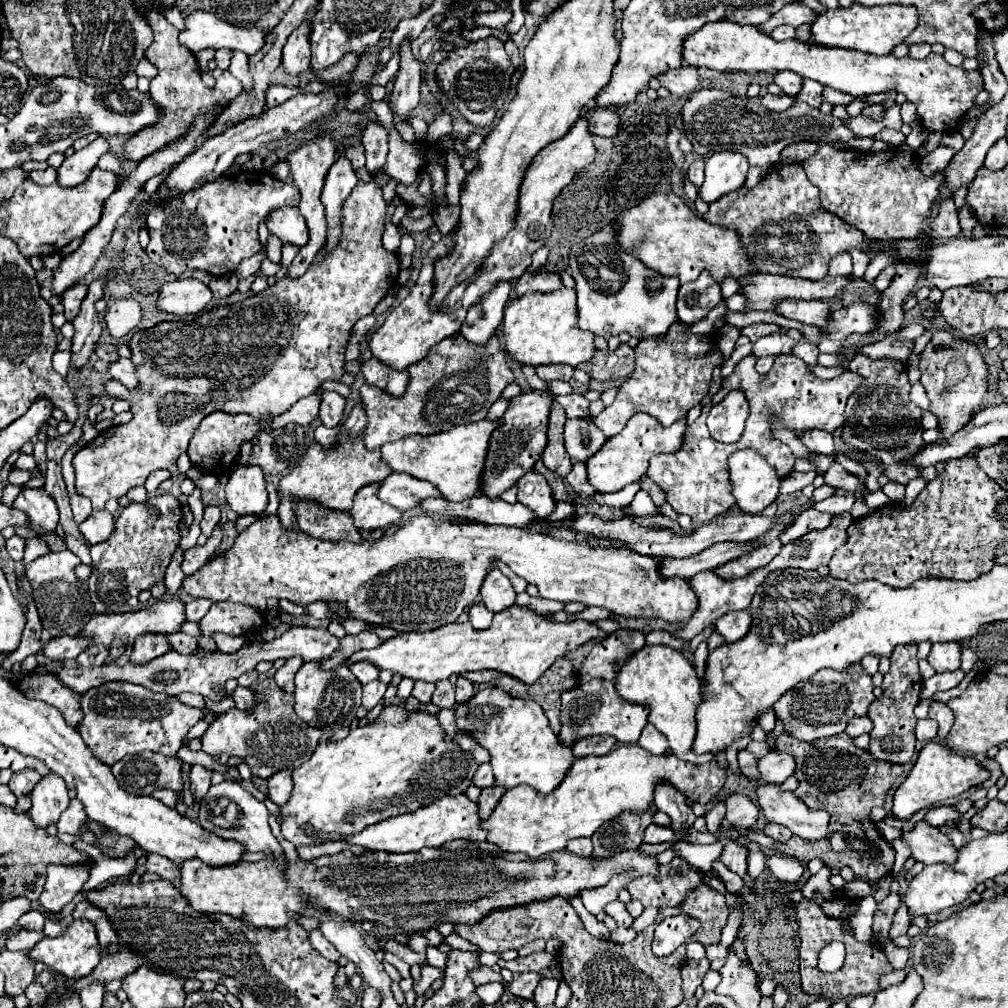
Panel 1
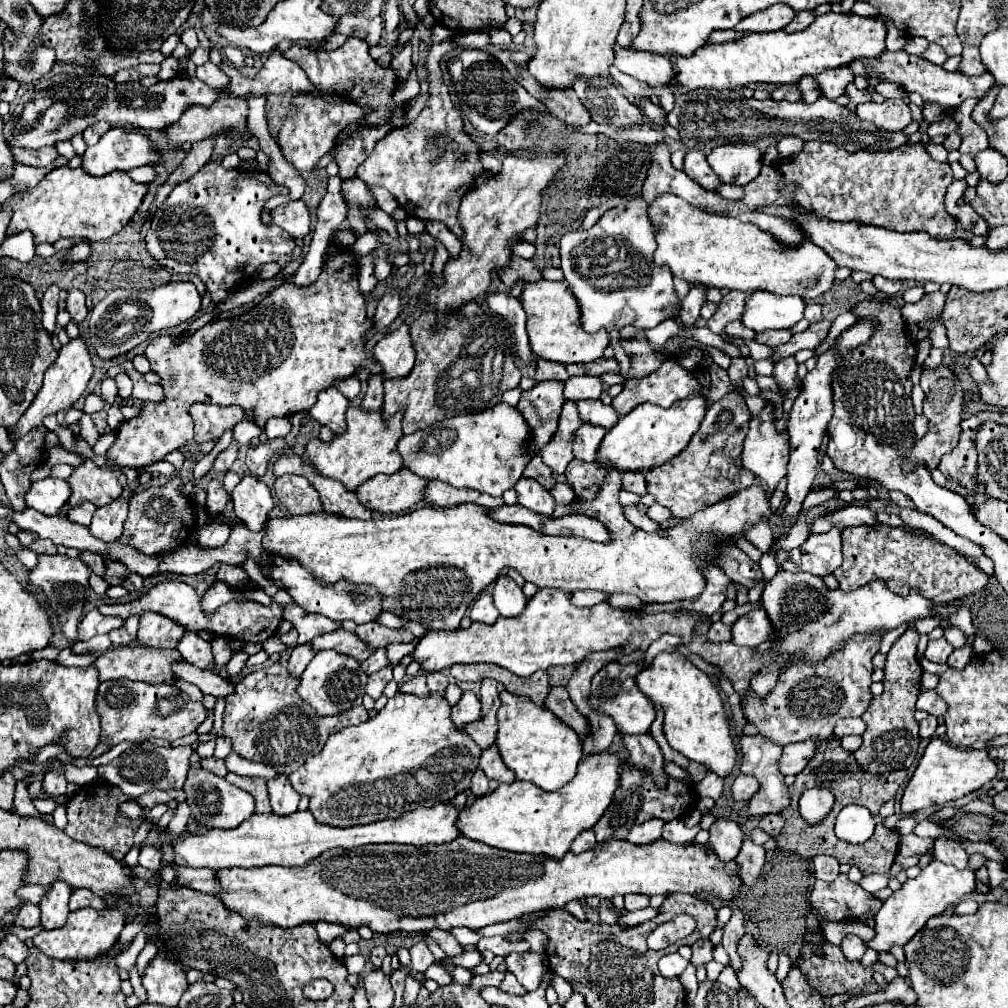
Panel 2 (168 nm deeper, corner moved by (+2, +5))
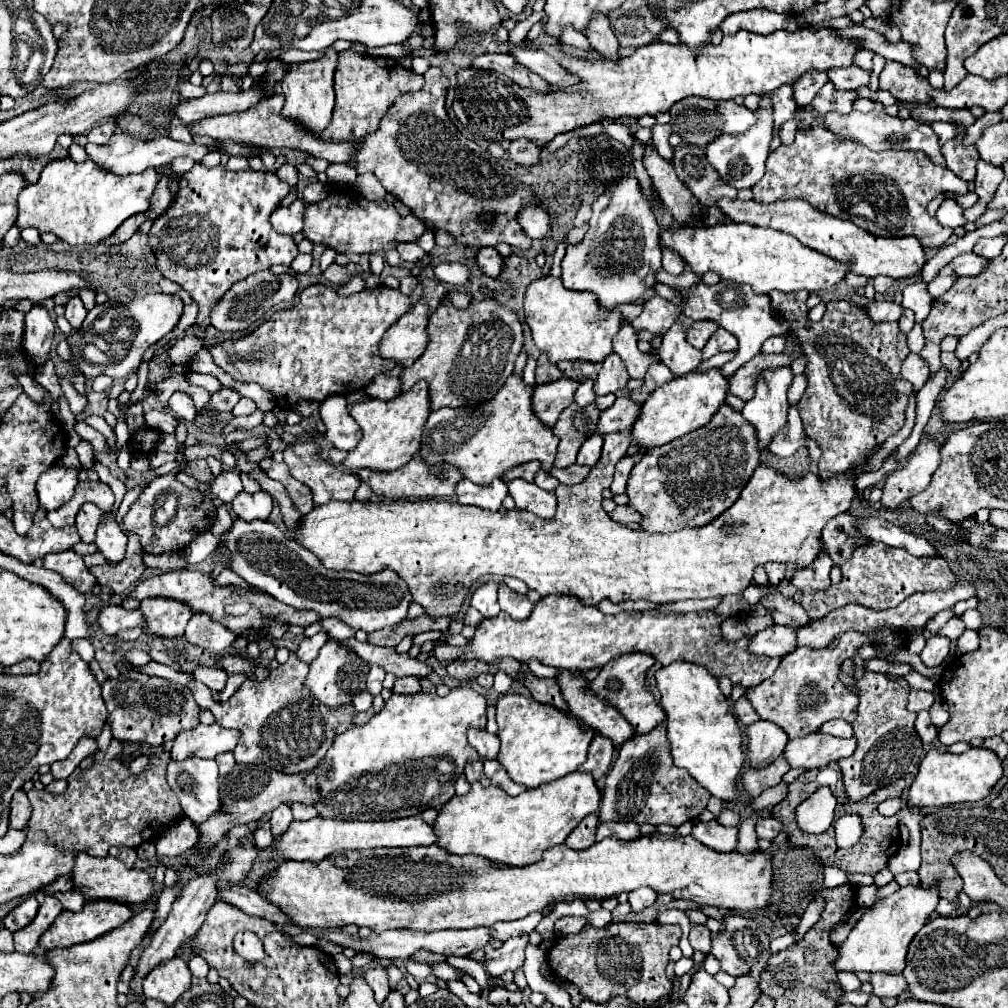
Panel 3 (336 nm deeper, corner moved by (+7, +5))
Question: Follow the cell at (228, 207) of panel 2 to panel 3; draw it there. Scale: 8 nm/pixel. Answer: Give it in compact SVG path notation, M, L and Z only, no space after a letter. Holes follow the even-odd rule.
M195 162L195 166L181 176L179 186L181 190L177 200L159 218L155 218L149 232L149 244L157 256L157 268L161 270L161 274L177 282L197 304L199 314L195 326L205 332L209 328L209 310L213 302L217 302L217 298L221 298L221 294L225 294L225 290L229 290L233 282L255 274L257 270L269 270L275 264L291 266L291 262L299 254L293 238L275 232L269 222L269 216L279 206L281 198L289 192L297 192L297 188L279 180L273 172L231 172L225 166L207 168L201 162Z

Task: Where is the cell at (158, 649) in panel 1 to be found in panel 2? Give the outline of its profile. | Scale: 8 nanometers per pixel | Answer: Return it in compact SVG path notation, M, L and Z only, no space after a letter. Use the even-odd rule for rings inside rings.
M142 614L138 626L138 644L148 648L176 648L182 634L182 626L162 618L162 614Z

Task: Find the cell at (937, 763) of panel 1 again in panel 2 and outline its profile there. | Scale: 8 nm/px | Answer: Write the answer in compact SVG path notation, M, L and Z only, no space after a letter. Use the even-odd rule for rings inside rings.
M934 736L930 740L930 744L926 746L918 768L914 770L910 782L904 788L902 800L900 800L900 808L904 814L912 814L920 808L928 808L928 806L942 806L950 800L962 798L978 788L982 788L986 782L990 782L996 776L996 764L992 762L992 758L988 756L988 752L984 750L962 750L962 748L954 748L948 742L944 742L942 738Z

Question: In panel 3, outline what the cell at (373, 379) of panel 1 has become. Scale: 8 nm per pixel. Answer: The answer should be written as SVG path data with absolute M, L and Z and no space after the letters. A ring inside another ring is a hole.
M419 298L419 302L395 324L391 324L391 328L385 332L379 346L381 356L395 360L405 368L411 366L429 344L427 320L429 320L427 298Z

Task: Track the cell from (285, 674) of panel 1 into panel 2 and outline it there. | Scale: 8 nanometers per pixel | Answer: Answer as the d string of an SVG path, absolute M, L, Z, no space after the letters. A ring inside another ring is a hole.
M310 644L294 646L294 650L292 650L290 658L288 658L288 672L290 672L290 676L298 678L312 658L314 658L314 650L310 650Z

